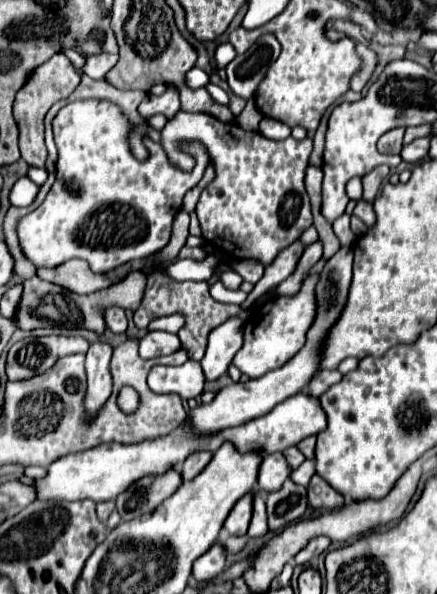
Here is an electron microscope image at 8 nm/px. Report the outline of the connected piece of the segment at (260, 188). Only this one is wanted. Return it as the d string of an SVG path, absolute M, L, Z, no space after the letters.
M180 111L162 129L162 147L174 165L194 167L194 157L180 149L180 143L184 141L198 141L208 149L208 157L214 165L216 175L208 183L206 191L202 191L200 201L196 205L196 215L202 227L204 241L216 245L216 249L226 253L230 259L256 259L268 265L274 261L280 249L292 245L300 237L300 233L312 225L310 201L304 189L306 167L312 153L312 137L306 137L304 141L296 141L294 137L288 137L284 141L270 141L260 133L244 131L236 123L220 123L216 117L208 113Z

